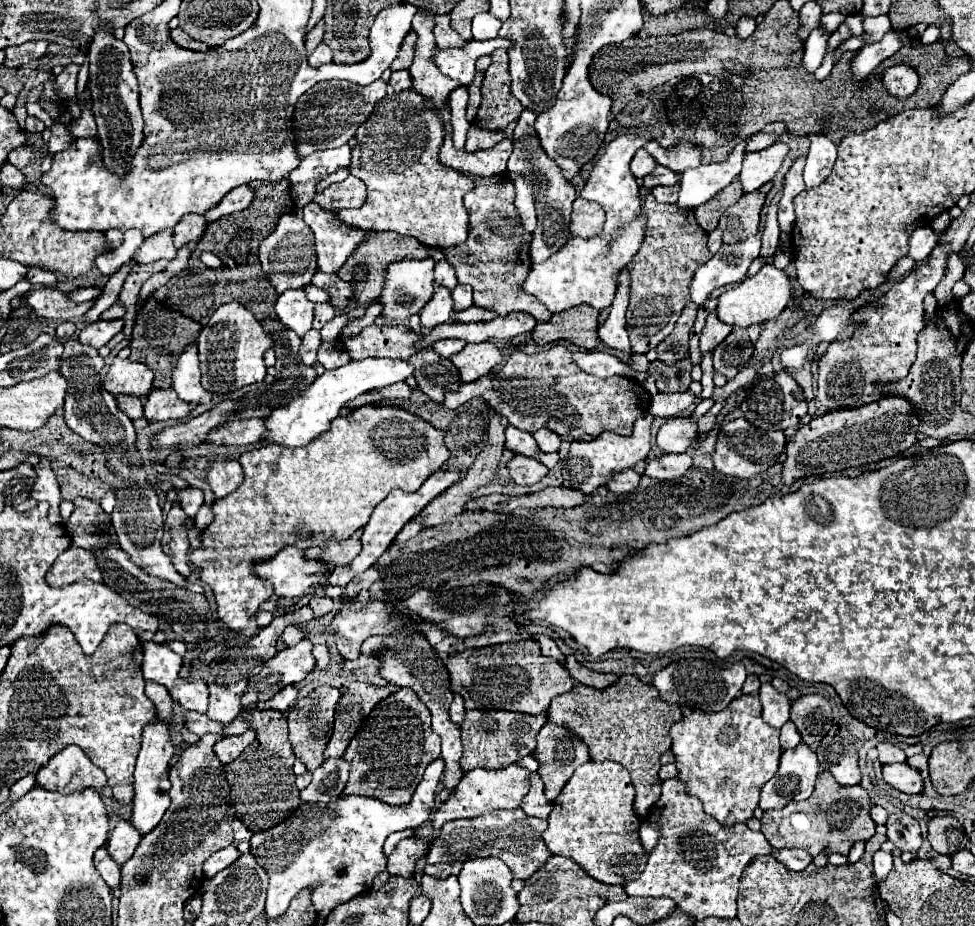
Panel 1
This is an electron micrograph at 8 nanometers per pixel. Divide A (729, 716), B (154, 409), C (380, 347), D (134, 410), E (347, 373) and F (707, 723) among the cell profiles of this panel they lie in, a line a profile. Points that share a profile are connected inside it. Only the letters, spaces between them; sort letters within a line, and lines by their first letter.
A F
B
C
D
E

